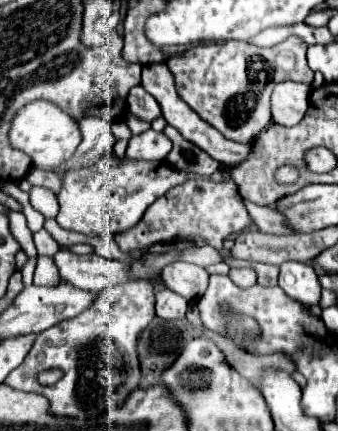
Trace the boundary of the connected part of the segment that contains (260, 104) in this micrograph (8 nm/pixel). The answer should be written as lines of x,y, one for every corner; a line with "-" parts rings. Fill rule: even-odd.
288,37
288,43
278,43
274,47
262,49
250,43
208,43
208,45
196,45
180,55
174,55
166,61
170,67
176,91
184,103
188,103
204,121
208,121
214,129
218,129
226,139
238,141
238,143
250,143
258,131
262,131
270,123
270,93
276,83
280,81
300,81
306,85
312,85
314,73
310,71
306,63
306,43
302,43
298,37

